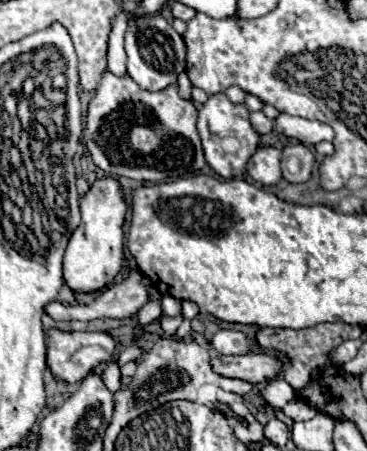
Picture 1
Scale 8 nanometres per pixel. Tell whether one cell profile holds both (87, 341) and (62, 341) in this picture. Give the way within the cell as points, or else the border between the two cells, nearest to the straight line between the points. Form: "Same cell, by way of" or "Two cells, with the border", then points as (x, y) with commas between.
Same cell, by way of (76, 341)

